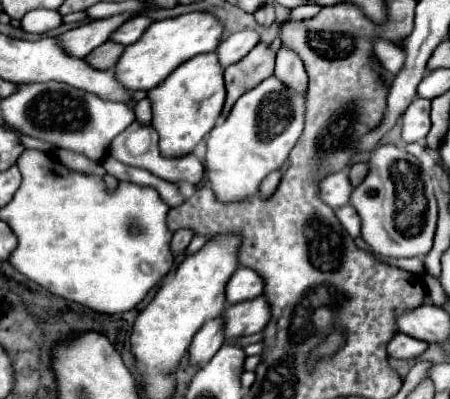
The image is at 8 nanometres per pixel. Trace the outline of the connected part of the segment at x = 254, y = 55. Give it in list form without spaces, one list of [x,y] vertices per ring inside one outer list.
[[[269,44],[255,46],[245,58],[225,68],[225,86],[227,86],[227,100],[221,112],[221,118],[227,118],[233,104],[243,96],[247,90],[255,88],[275,70],[275,52]]]

